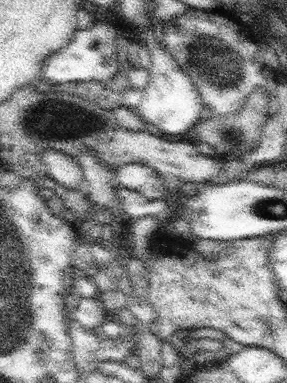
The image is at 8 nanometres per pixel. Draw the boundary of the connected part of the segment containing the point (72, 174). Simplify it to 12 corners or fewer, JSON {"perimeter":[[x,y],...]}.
{"perimeter":[[43,150],[47,175],[58,185],[84,188],[81,164],[63,151]]}

